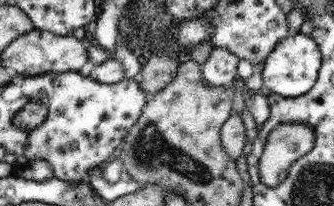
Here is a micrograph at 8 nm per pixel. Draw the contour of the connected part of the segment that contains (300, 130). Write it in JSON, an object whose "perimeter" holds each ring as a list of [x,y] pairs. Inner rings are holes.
{"perimeter":[[[280,123],[266,139],[259,160],[261,182],[274,187],[288,176],[290,165],[314,146],[314,127],[302,123]]]}

